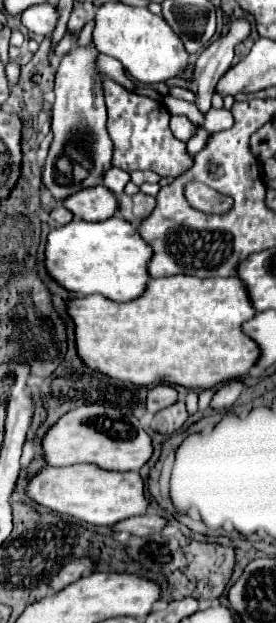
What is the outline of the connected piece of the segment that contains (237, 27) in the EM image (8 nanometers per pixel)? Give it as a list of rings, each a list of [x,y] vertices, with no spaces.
[[[233,19],[233,23],[229,25],[229,33],[221,35],[197,57],[193,83],[177,81],[179,87],[187,87],[197,95],[195,105],[199,107],[199,111],[207,113],[211,109],[211,95],[215,91],[215,85],[221,75],[225,75],[225,71],[231,67],[235,45],[245,37],[249,37],[247,19]]]

